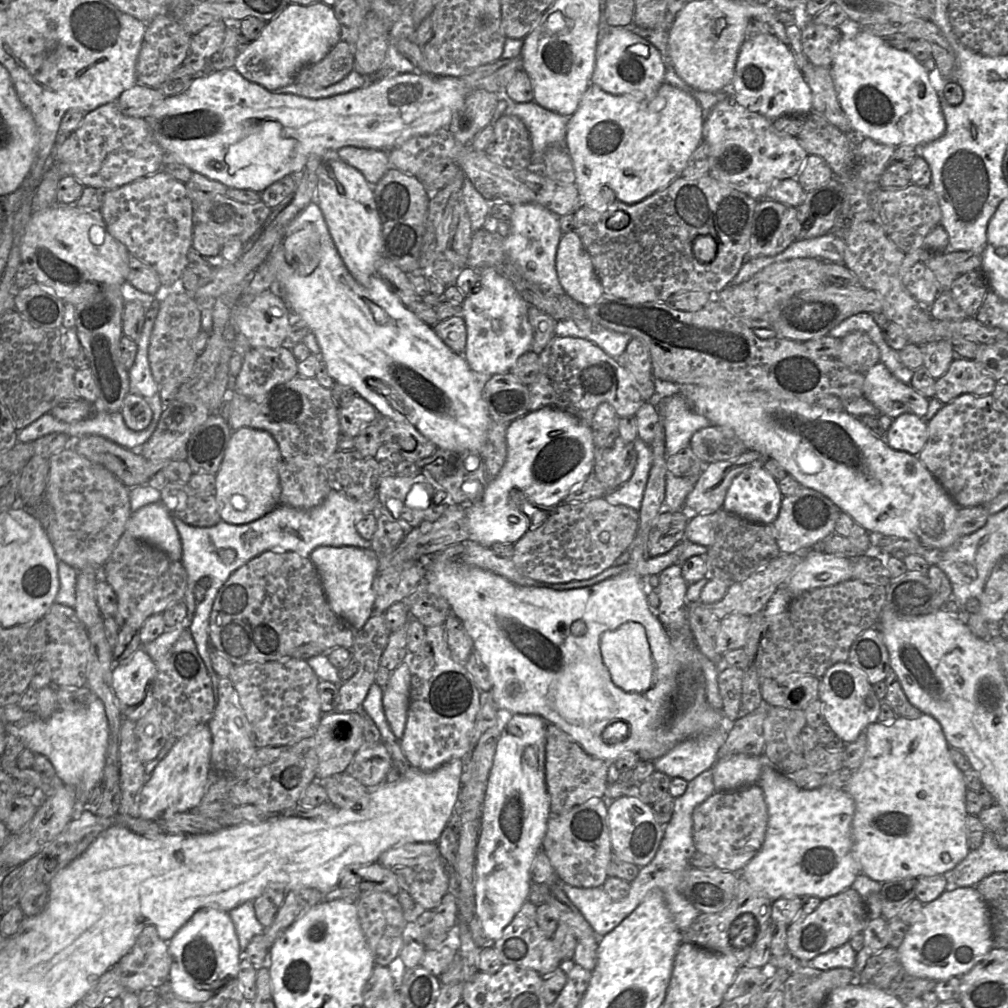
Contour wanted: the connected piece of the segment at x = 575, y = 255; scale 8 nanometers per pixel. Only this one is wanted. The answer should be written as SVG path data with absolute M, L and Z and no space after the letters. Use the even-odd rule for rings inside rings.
M574 230L563 234L559 241L556 271L565 293L575 301L590 306L603 296L591 257Z

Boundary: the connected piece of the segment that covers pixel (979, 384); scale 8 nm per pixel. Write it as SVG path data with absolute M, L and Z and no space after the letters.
M954 357L948 370L935 383L935 398L944 405L962 394L991 395L996 381L975 360Z

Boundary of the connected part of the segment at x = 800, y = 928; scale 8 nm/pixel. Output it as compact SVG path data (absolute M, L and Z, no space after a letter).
M851 887L845 891L821 900L811 913L800 913L787 927L787 951L800 962L807 962L816 956L847 943L855 934L863 932L868 913L863 898Z

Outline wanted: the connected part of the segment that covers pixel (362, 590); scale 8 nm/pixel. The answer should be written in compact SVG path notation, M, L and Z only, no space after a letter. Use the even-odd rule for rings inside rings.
M319 546L311 552L309 559L317 569L331 610L353 630L360 630L373 612L375 594L372 584L378 574L378 556L372 549Z

